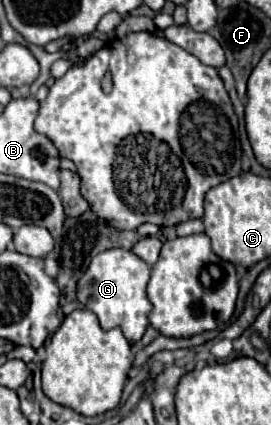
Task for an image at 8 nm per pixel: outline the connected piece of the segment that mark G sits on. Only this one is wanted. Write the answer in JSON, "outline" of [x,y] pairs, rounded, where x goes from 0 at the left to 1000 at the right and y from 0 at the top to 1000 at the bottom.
{"outline":[[[469,586],[373,591],[336,609],[321,638],[284,661],[284,704],[299,718],[314,718],[365,746],[365,760],[387,779],[439,769],[476,802],[513,802],[550,765],[542,741],[565,722],[535,689],[550,642],[557,628],[535,614],[520,614],[491,591]]]}

